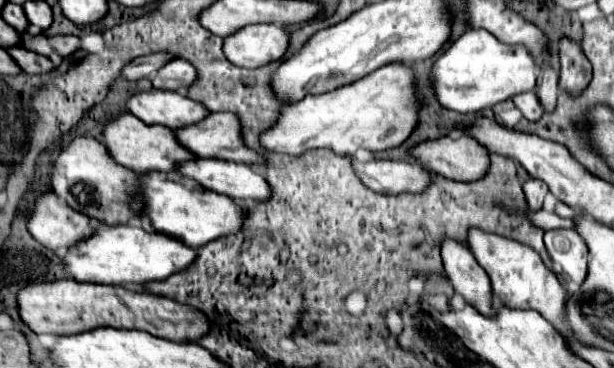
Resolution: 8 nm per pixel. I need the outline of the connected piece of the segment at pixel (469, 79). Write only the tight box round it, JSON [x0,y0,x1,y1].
[429,29,535,115]

